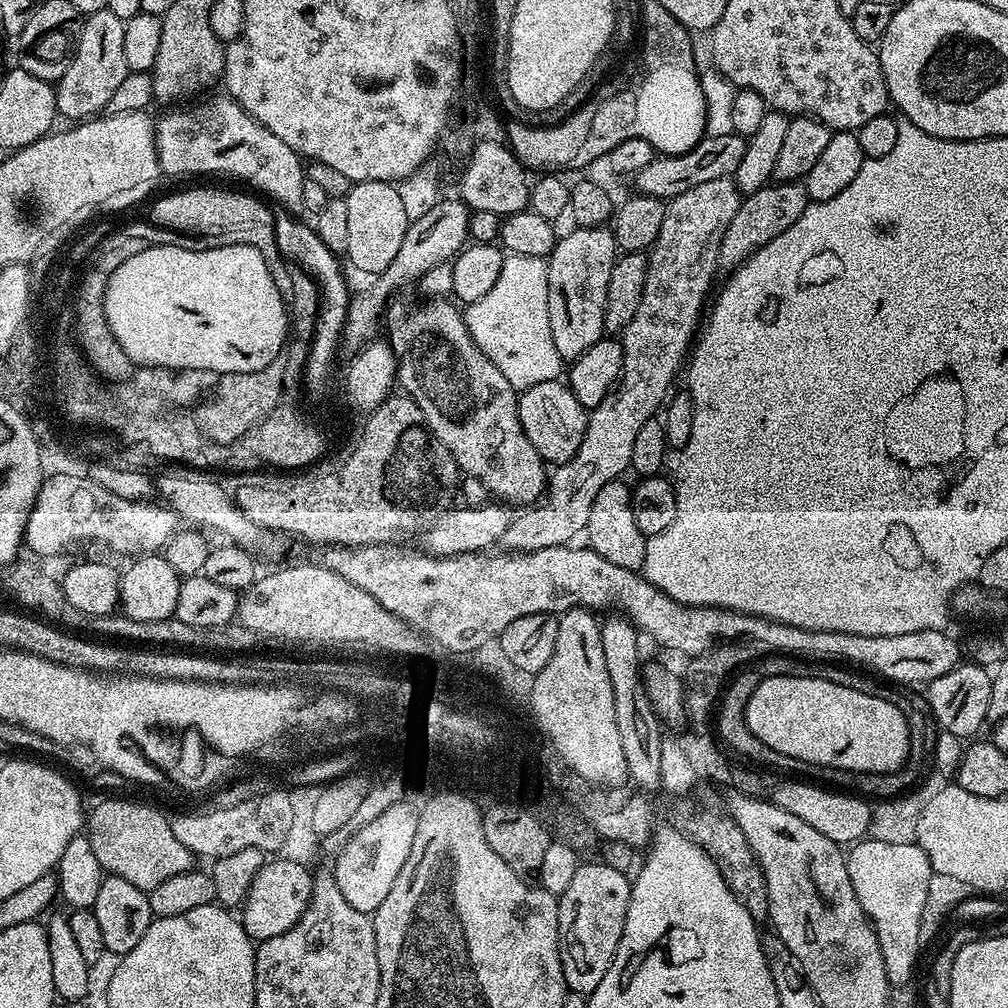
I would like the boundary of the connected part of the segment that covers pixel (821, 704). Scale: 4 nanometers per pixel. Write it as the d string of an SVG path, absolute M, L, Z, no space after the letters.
M817 676L763 677L754 694L750 694L744 721L754 738L762 738L770 750L778 750L778 754L786 754L791 760L842 772L897 772L909 763L908 748L913 747L908 720L892 700L883 700L872 692L850 690L845 684Z

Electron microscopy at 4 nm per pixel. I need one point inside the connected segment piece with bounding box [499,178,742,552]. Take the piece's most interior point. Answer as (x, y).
(657, 341)

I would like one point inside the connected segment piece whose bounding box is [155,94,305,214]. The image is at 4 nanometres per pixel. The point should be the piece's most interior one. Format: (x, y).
(221, 136)

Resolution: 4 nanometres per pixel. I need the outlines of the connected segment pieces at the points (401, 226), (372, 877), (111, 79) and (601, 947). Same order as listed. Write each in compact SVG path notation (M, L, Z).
M358 180L343 200L347 207L347 263L365 272L368 278L375 278L394 262L409 226L397 185L387 180Z
M407 802L395 804L382 814L378 814L378 818L374 818L374 822L359 825L355 829L356 833L353 831L344 847L335 853L334 875L338 882L338 890L342 890L342 898L346 898L346 902L350 902L350 906L354 906L354 910L362 910L371 914L378 906L382 906L382 898L386 898L386 894L390 894L390 886L394 886L394 878L398 878L402 866L406 866L406 858L410 858L410 846L414 846L414 834L418 830L419 821L419 811L413 808L412 812L412 808Z
M108 11L95 12L93 16L87 17L81 23L80 36L76 39L76 47L67 61L68 69L64 72L60 84L55 85L56 90L56 110L61 117L64 116L68 122L83 122L97 114L103 113L107 109L110 98L114 92L122 85L122 80L129 74L126 66L124 21L114 18L114 14Z
M584 862L578 870L574 870L574 879L570 886L558 897L558 934L560 935L560 961L562 974L568 983L569 992L590 994L606 978L606 970L610 970L610 962L614 962L614 954L618 950L618 942L622 938L622 926L626 926L626 910L632 893L632 880L624 877L612 864Z

